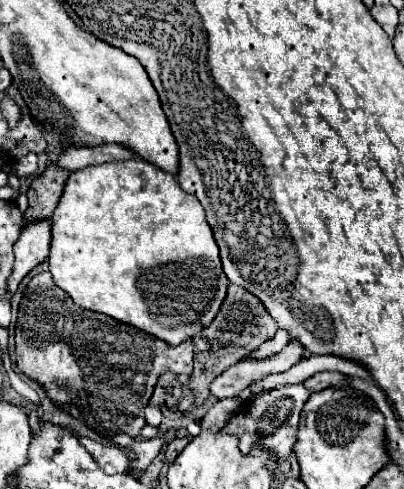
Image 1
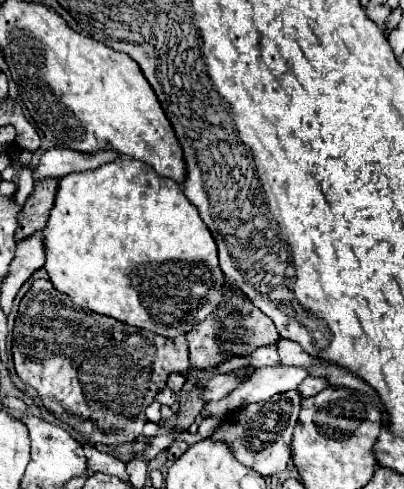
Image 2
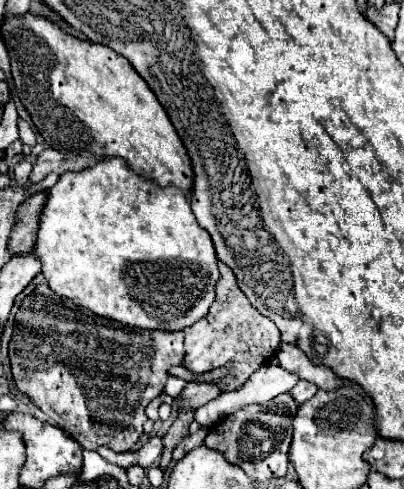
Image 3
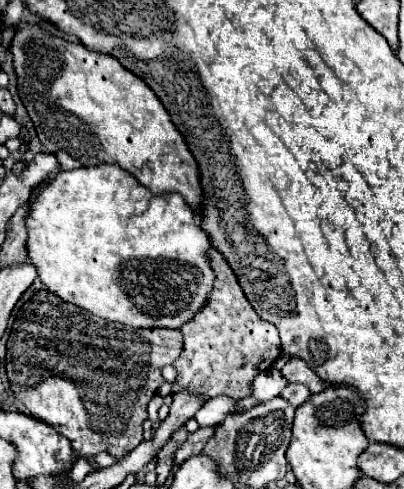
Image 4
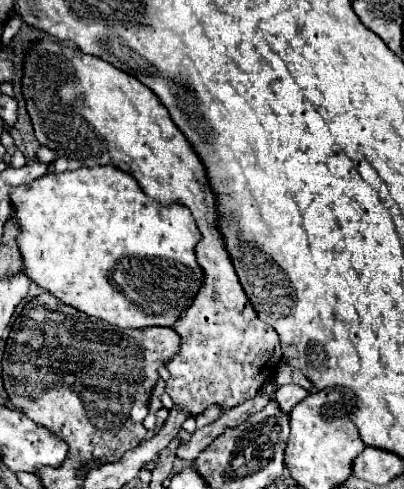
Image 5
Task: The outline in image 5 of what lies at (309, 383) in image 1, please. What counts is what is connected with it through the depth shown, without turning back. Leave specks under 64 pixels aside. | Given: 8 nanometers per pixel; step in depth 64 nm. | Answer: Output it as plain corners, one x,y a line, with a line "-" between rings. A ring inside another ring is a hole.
288,384
288,386
282,386
282,388
278,388
276,392
274,392
274,402
278,404
278,408
282,410
282,412
290,412
298,402
302,402
304,398
308,396
308,392
304,390
304,388
300,388
300,386
296,386
296,384

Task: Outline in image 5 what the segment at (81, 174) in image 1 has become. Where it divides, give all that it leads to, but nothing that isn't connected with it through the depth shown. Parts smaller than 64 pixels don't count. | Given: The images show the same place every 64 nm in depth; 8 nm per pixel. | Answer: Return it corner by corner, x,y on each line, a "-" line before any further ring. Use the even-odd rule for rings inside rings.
94,166
94,168
78,168
74,172
48,172
42,178
12,188
12,220
16,220
20,232
16,236
16,244
20,248
22,254
22,264
24,264
24,274
38,284
40,288
44,288
46,292
54,294
58,300
62,300
64,304
100,318
108,324
120,326
120,328
146,328
146,326
172,326
180,312
184,312
184,308
188,308
188,304
192,304
192,296
196,296
196,292
200,290
202,284
202,272
200,266
196,264
194,258
194,246
200,240
200,232
196,228
196,222
192,218
192,214
188,212
188,208
180,206
180,204
172,204
172,206
162,206
156,200
152,200
150,196
146,196
142,192
142,188
138,186
138,182
128,176
126,172
114,168
114,166

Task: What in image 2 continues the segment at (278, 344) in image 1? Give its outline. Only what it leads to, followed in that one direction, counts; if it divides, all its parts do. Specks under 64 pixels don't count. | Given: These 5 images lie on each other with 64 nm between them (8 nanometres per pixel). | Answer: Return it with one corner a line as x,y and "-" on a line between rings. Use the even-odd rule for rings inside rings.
276,344
272,348
260,348
260,352
256,352
256,356
252,356
250,364
254,368
258,366
268,366
268,364
276,364
278,362
278,350
276,350

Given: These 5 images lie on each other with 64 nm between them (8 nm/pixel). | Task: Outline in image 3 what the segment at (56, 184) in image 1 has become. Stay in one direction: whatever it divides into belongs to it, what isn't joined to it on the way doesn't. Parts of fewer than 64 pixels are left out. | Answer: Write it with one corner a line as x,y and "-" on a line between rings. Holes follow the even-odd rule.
44,192
30,196
24,204
20,204
16,212
16,224
10,232
8,240
8,252
12,256
20,256
30,252
32,240
36,240
36,220
40,214
40,208
44,206

